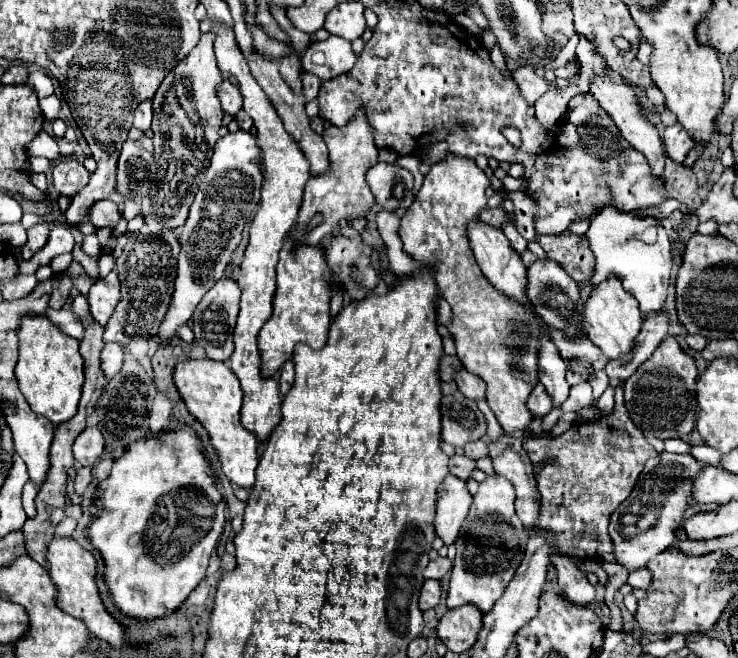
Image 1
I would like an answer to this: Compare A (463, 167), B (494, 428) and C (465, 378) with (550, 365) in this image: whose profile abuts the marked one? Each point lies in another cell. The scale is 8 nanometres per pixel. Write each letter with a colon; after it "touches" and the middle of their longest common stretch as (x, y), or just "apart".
A: touches (539, 351)
B: apart
C: apart

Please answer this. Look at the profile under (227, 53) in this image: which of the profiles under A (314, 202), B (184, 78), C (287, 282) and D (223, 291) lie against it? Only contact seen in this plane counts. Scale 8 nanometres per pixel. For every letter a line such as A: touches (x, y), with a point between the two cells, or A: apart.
A: touches (300, 205)
B: touches (215, 55)
C: touches (271, 313)
D: touches (235, 319)

